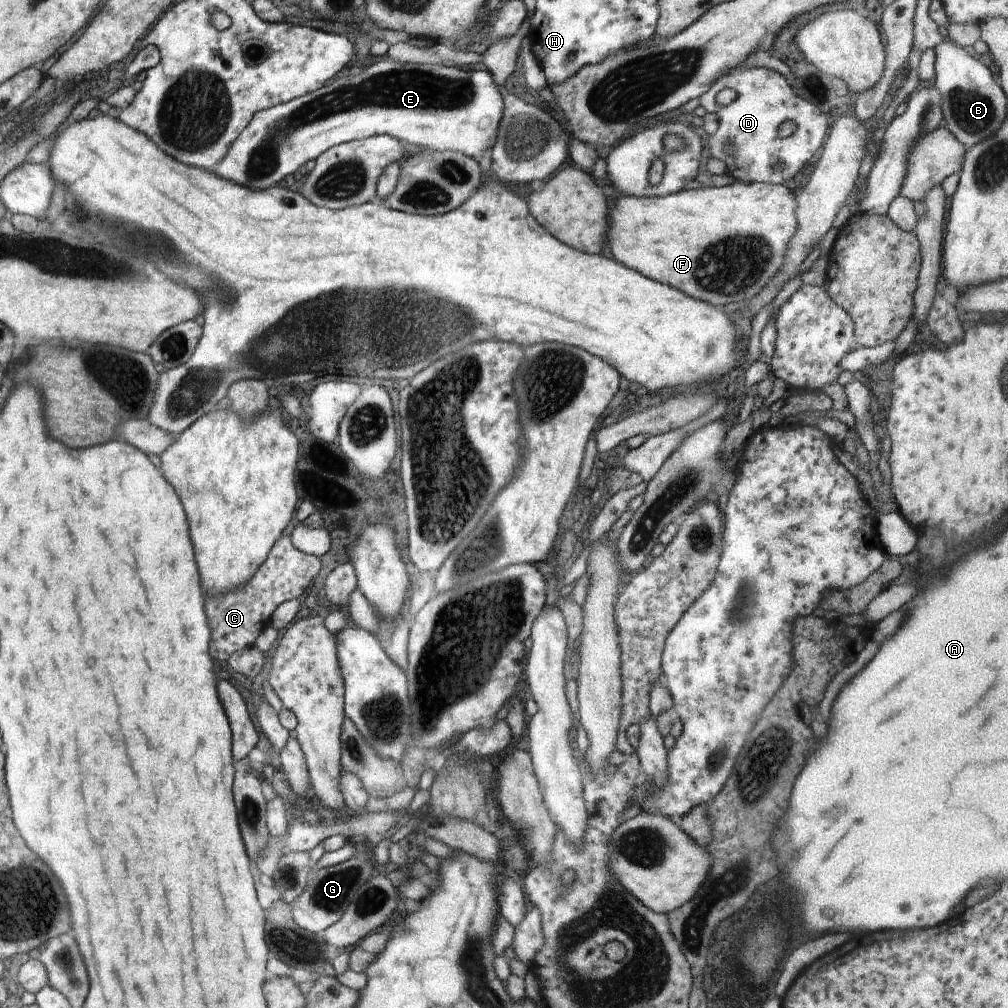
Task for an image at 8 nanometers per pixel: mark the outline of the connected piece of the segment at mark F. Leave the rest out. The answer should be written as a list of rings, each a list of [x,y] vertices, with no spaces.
[[[743,181],[723,188],[692,184],[682,191],[662,197],[622,195],[609,210],[606,242],[613,260],[661,284],[680,290],[695,300],[720,309],[758,295],[783,264],[788,242],[796,233],[797,201],[786,186]]]

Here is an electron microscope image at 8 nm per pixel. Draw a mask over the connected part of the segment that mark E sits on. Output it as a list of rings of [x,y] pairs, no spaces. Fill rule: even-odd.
[[[385,57],[364,67],[358,74],[338,76],[334,82],[328,81],[310,94],[257,112],[242,134],[232,142],[228,154],[214,168],[214,173],[252,190],[267,190],[296,172],[302,164],[316,160],[329,148],[377,135],[387,135],[436,151],[459,151],[479,159],[485,150],[493,147],[502,116],[503,94],[498,92],[488,70],[464,72],[450,64],[402,63]]]

